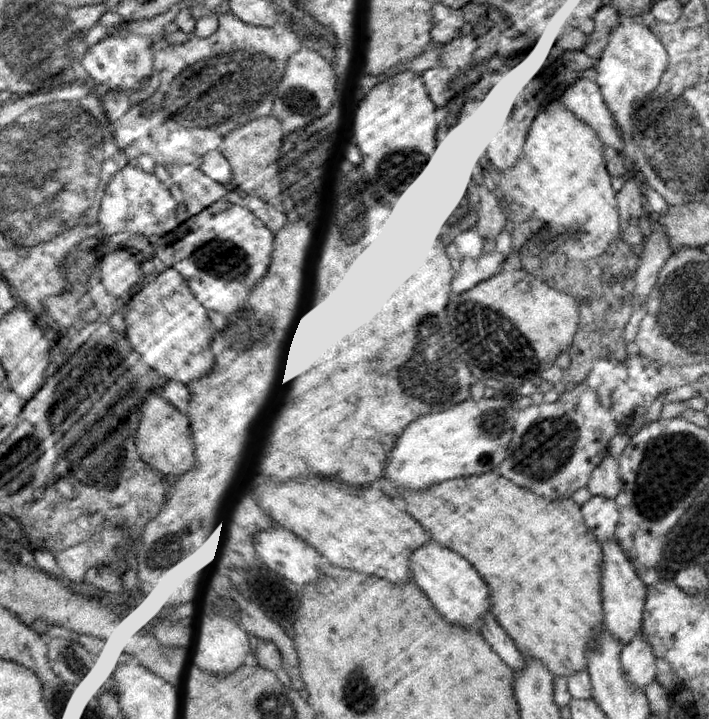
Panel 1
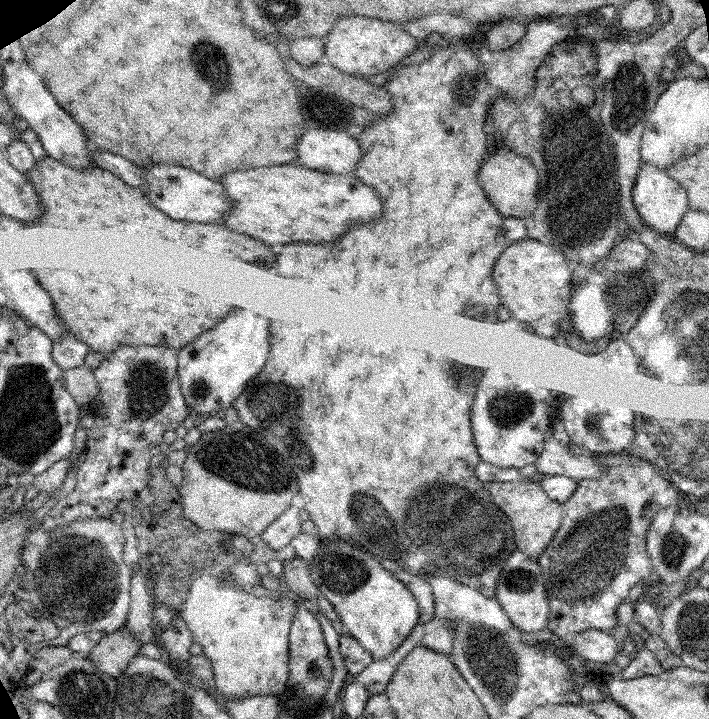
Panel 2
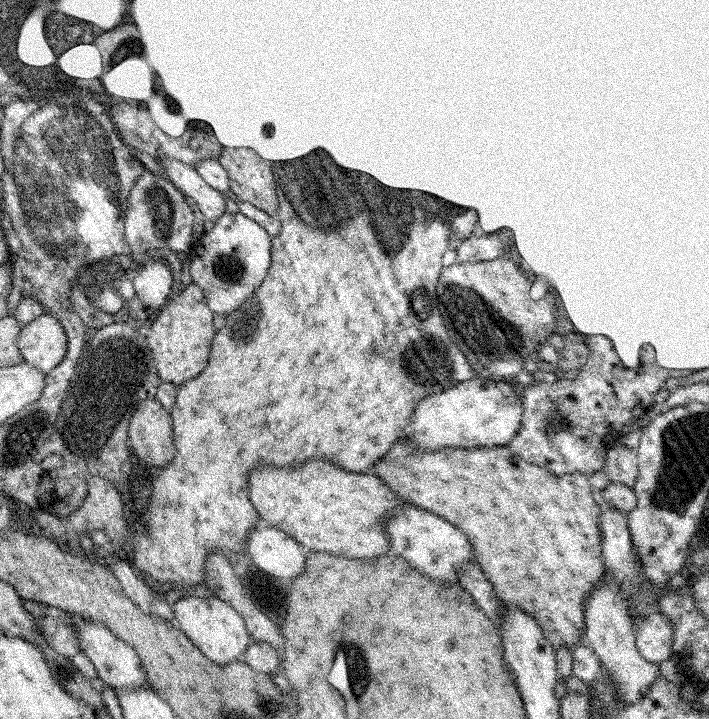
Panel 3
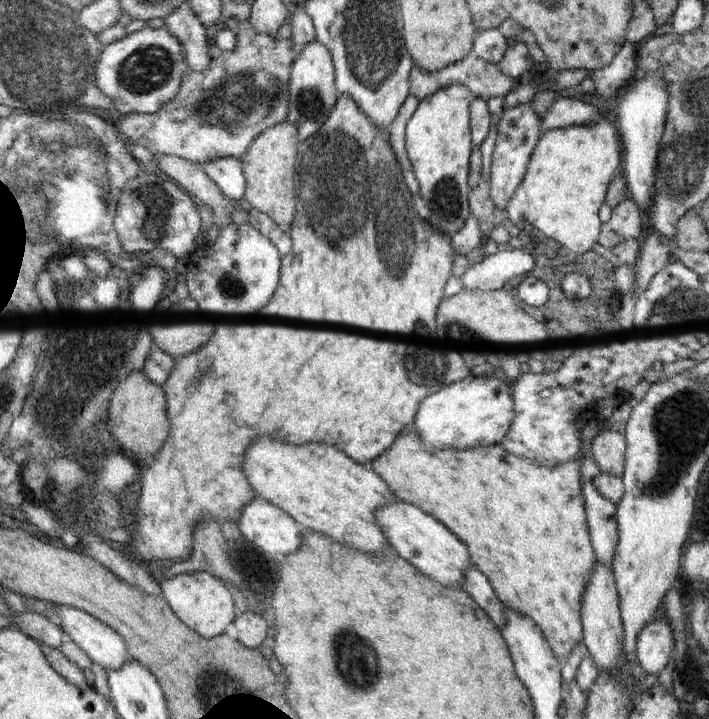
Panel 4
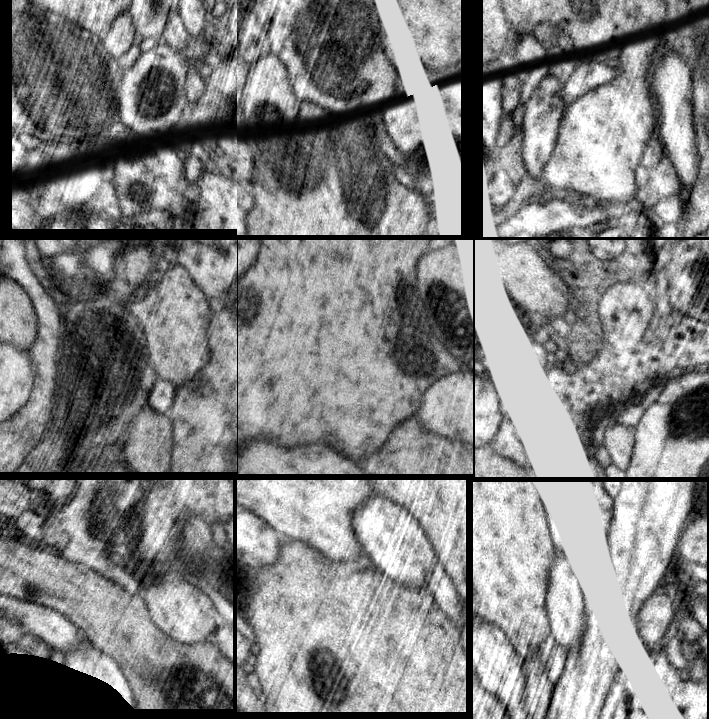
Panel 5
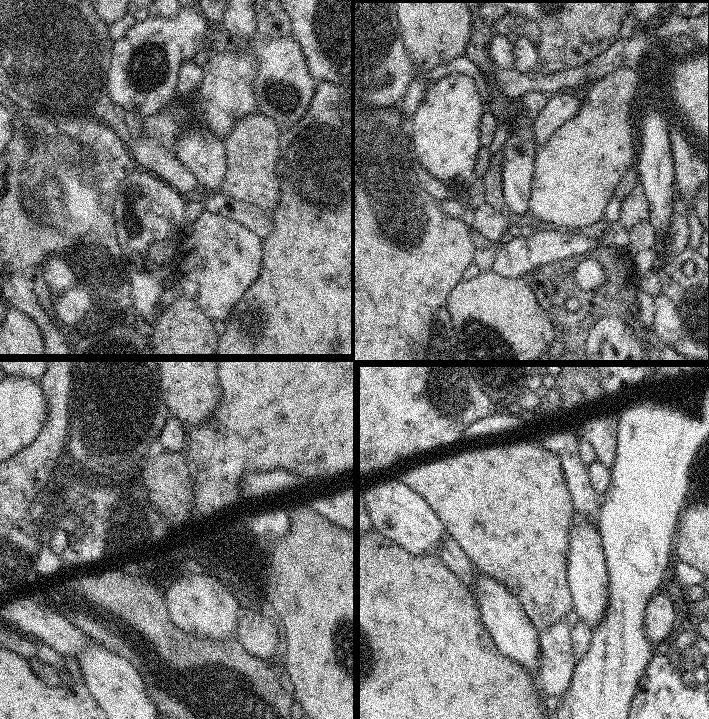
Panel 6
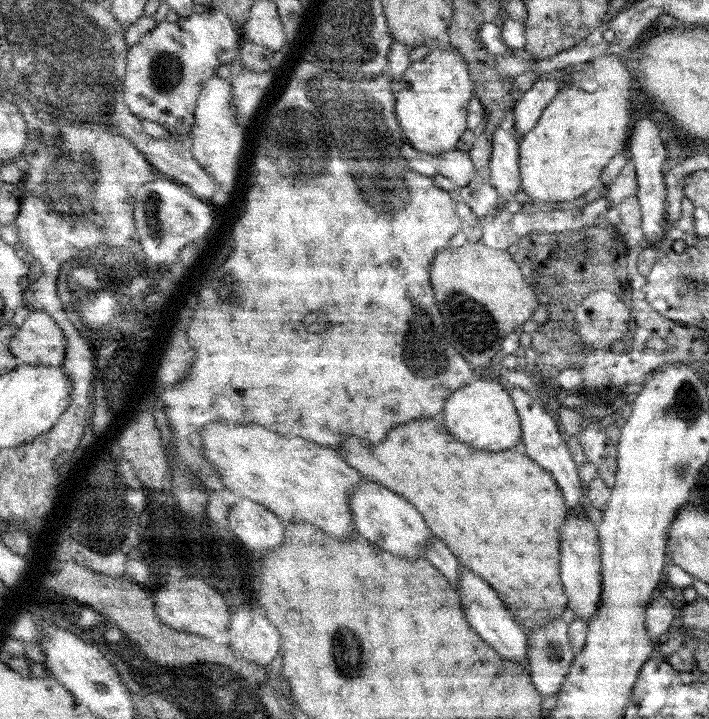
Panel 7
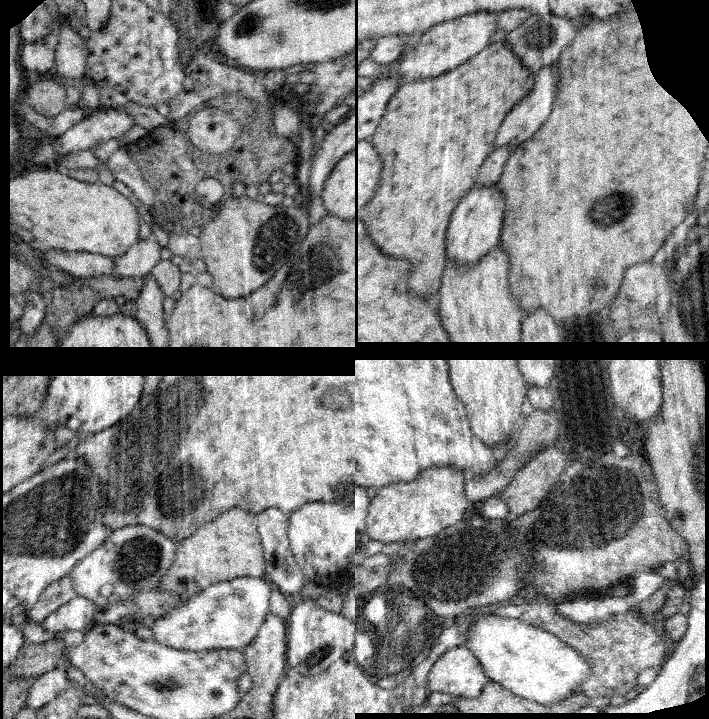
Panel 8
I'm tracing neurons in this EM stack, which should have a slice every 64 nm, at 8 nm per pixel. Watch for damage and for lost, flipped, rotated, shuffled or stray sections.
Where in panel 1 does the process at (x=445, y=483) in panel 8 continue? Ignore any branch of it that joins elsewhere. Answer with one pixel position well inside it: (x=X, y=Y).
(x=167, y=329)

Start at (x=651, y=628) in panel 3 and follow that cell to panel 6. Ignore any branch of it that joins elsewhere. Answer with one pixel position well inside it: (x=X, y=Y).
(x=660, y=616)

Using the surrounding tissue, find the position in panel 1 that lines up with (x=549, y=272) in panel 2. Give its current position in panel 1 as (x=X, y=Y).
(x=152, y=333)

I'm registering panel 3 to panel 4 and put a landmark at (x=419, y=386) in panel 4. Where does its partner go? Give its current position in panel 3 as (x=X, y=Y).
(x=422, y=385)

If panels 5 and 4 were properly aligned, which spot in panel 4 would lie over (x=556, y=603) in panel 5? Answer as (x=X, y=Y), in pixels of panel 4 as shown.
(x=588, y=600)

